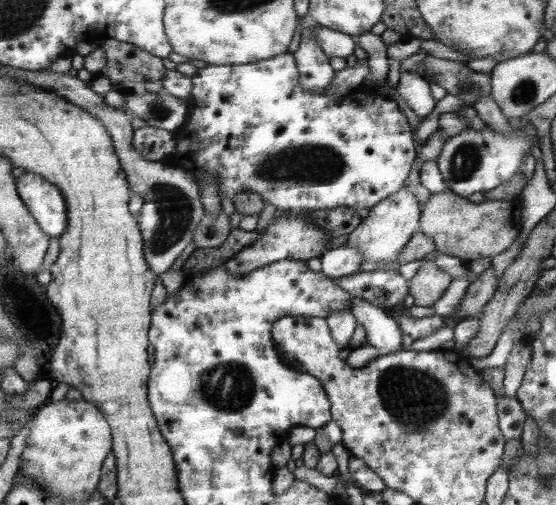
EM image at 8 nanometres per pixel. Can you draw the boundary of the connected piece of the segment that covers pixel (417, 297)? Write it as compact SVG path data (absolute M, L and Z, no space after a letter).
M433 261L422 262L407 282L407 292L414 299L414 306L432 307L436 298L444 294L450 284L450 274L438 268Z

